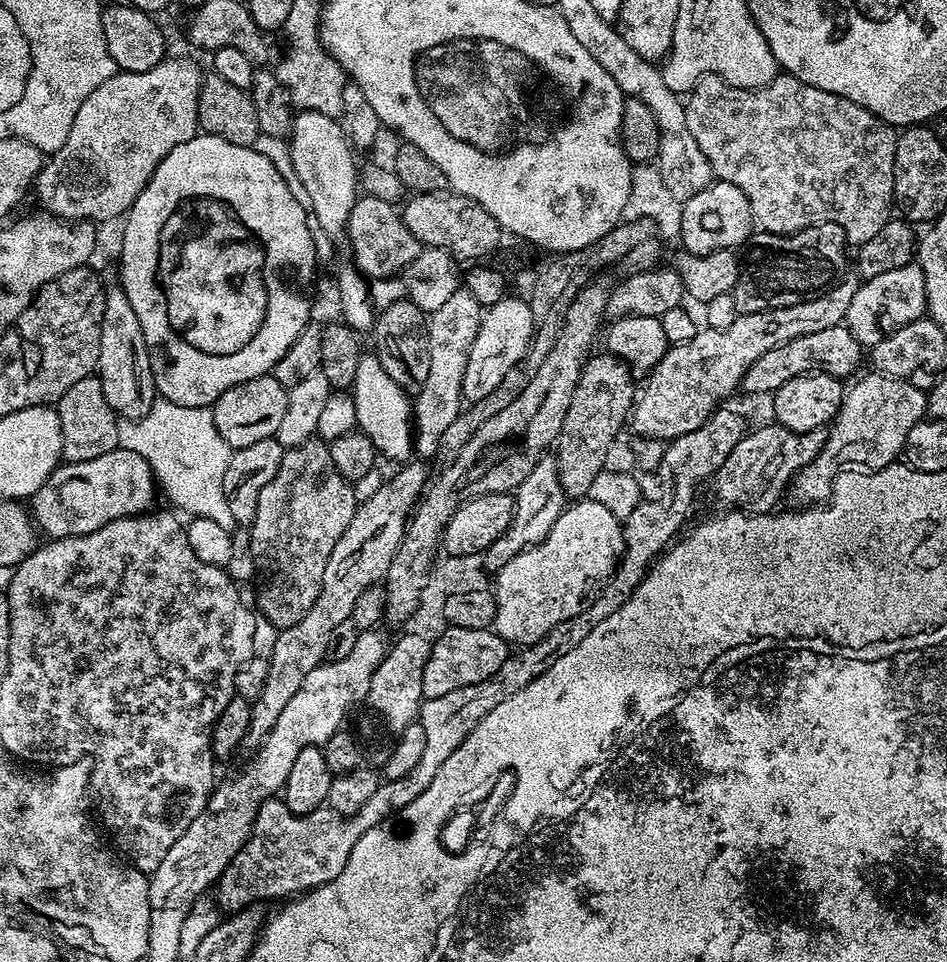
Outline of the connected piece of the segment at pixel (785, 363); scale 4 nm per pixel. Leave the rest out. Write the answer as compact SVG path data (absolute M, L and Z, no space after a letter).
M844 324L830 326L830 330L818 330L814 334L802 334L802 338L794 338L782 346L774 346L767 354L762 354L750 370L746 370L742 385L745 393L774 393L790 378L808 376L812 372L821 372L831 376L848 378L848 375L860 364L862 345L858 338Z

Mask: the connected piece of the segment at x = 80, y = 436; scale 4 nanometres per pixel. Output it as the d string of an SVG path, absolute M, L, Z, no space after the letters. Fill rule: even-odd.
M93 374L79 382L74 382L74 385L66 390L66 394L57 401L56 409L61 426L61 457L67 463L89 461L119 447L120 420L107 402L102 391L101 380L97 375Z

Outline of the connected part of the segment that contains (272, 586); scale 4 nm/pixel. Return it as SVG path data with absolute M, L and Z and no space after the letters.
M313 438L285 451L278 474L274 474L262 494L258 494L258 510L250 526L252 560L262 571L268 572L268 577L256 592L255 607L263 619L265 616L273 624L273 629L294 626L294 622L314 606L314 598L318 598L318 590L322 590L322 574L326 574L326 562L330 562L330 550L334 550L338 538L346 534L346 526L350 526L350 518L356 513L358 495L352 488L355 487L340 473L334 458L330 458L328 444Z

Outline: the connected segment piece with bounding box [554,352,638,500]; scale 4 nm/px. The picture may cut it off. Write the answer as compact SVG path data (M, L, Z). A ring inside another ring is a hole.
M612 353L597 354L591 355L582 368L562 428L554 443L559 484L565 495L574 500L585 497L592 481L605 469L608 447L621 435L620 427L629 423L638 396L638 388L632 385L632 369Z

